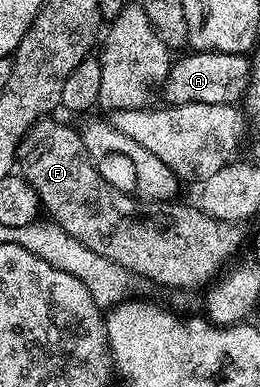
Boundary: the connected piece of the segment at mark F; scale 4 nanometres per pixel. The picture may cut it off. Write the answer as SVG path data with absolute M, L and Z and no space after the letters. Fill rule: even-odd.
M55 120L38 122L21 140L16 150L18 173L37 192L40 207L45 211L46 217L65 228L65 232L73 236L73 240L81 240L85 248L97 252L97 256L105 256L105 260L121 264L121 268L140 279L148 278L159 286L171 286L172 291L177 291L206 287L240 253L238 250L242 246L244 249L244 227L238 222L221 222L203 213L202 209L190 210L189 207L182 206L179 200L145 202L138 196L130 193L127 195L127 192L113 188L113 184L109 184L101 176L101 172L97 172L97 168L87 157L80 131L63 122L51 121Z

